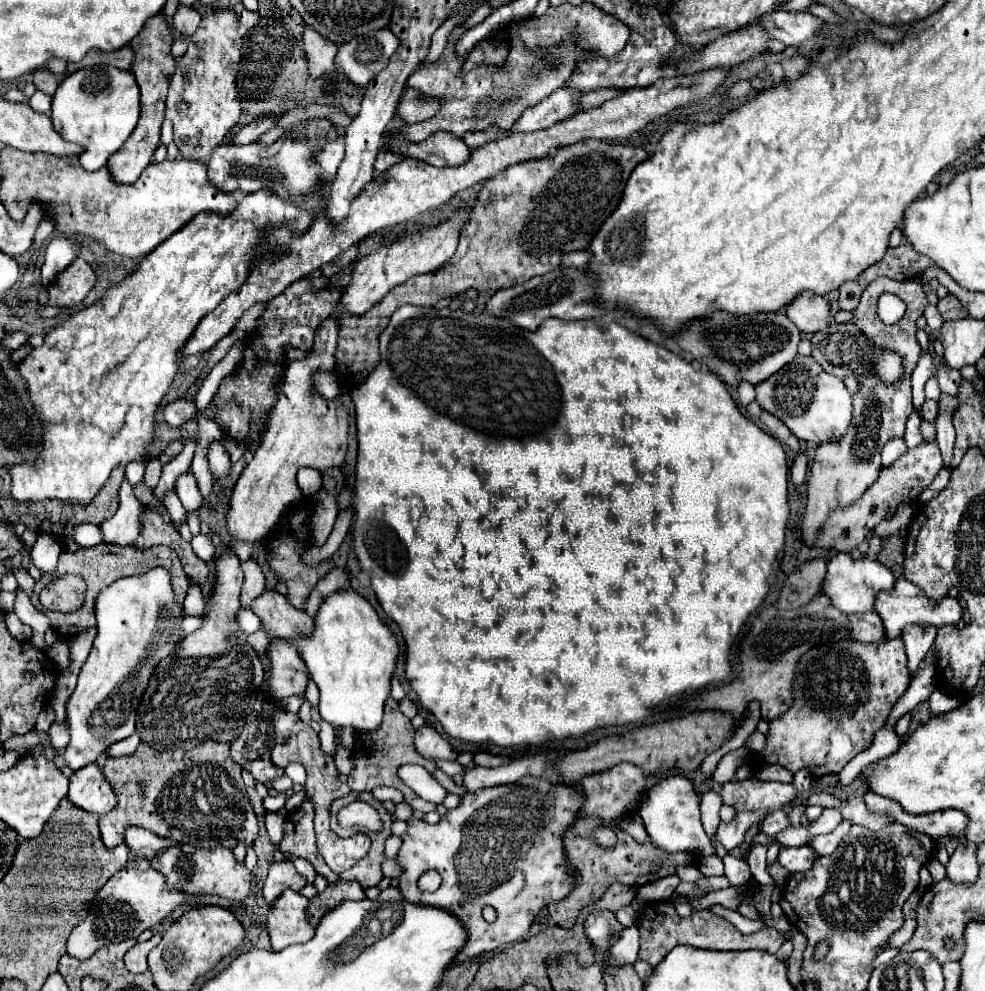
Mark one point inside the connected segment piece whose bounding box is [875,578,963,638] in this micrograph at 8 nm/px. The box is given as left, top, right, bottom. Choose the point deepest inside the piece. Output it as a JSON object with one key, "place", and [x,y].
{"place":[906,604]}

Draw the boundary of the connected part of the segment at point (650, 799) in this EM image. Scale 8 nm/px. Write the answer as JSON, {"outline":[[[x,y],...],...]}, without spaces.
{"outline":[[[669,776],[655,784],[643,798],[639,816],[643,820],[643,826],[653,840],[653,844],[669,852],[692,852],[701,856],[713,856],[717,854],[709,836],[703,830],[701,816],[699,816],[699,800],[695,796],[693,784],[685,776]]]}

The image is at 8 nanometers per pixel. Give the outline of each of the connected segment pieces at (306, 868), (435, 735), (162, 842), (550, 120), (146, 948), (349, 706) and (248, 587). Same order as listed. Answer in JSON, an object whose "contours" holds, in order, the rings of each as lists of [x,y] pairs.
{"contours":[[[[297,858],[297,860],[293,860],[293,864],[295,864],[297,872],[299,872],[309,884],[313,884],[313,880],[315,880],[315,876],[317,876],[317,872],[313,870],[313,866],[309,866],[309,864],[305,862],[305,858]]],[[[421,726],[415,734],[415,748],[421,756],[429,758],[429,760],[435,760],[435,758],[441,758],[441,760],[455,760],[457,754],[451,750],[449,742],[431,726]]],[[[135,826],[127,828],[125,842],[131,848],[131,852],[143,858],[155,858],[157,854],[161,854],[161,850],[167,850],[171,846],[169,838],[161,838],[149,830],[135,828]]],[[[561,88],[553,92],[549,98],[545,98],[537,106],[525,110],[525,114],[521,114],[521,118],[513,124],[511,132],[535,132],[535,130],[549,128],[555,122],[561,122],[565,118],[571,118],[573,114],[577,114],[575,100],[579,96],[581,92],[571,88]]],[[[155,934],[147,942],[137,942],[127,954],[125,954],[125,966],[133,974],[141,974],[147,970],[147,954],[161,942],[161,934]]],[[[341,590],[337,594],[331,594],[321,604],[321,610],[315,618],[313,636],[299,638],[297,646],[299,646],[301,658],[305,660],[305,664],[309,668],[313,682],[319,686],[321,718],[325,722],[333,724],[335,728],[351,726],[351,728],[363,730],[363,732],[377,730],[377,726],[381,726],[381,722],[383,722],[385,700],[391,694],[391,678],[393,678],[397,658],[399,658],[399,642],[397,642],[395,634],[387,628],[387,624],[383,624],[379,620],[373,606],[353,590]]],[[[247,560],[241,566],[243,566],[243,574],[245,574],[243,592],[241,592],[241,606],[251,606],[251,602],[263,594],[265,578],[263,578],[263,572],[255,560]]]]}

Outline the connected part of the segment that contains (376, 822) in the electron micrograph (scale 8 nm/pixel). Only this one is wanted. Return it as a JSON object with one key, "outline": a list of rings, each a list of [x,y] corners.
{"outline":[[[353,802],[339,810],[339,826],[363,826],[365,830],[376,832],[382,828],[382,822],[377,811],[365,802]]]}

